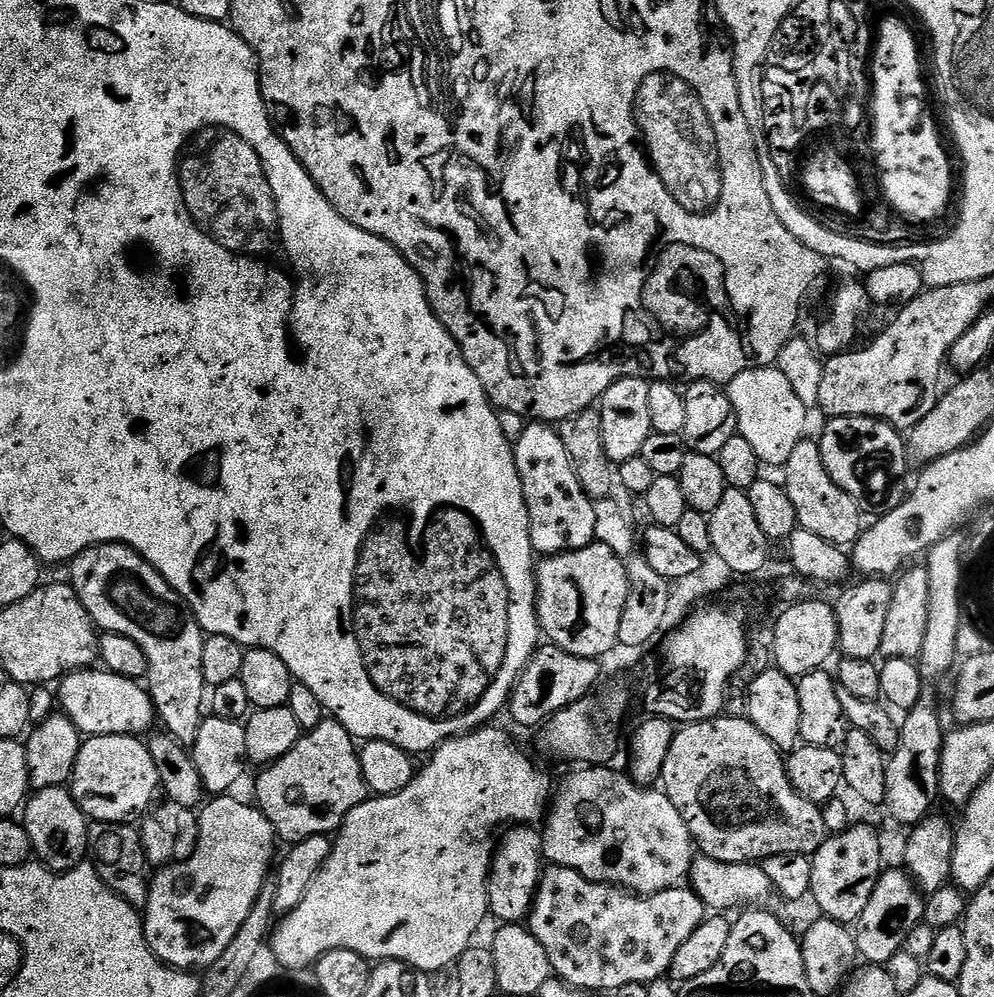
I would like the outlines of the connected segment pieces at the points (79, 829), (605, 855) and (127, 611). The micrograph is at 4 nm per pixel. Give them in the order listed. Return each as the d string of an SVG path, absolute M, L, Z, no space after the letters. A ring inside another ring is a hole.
M67 787L33 791L23 805L22 823L26 834L30 834L35 859L51 872L69 872L85 863L88 856L89 821Z
M584 766L573 776L559 781L554 799L542 824L542 851L545 861L557 868L578 870L587 880L610 884L649 896L667 888L683 885L689 879L694 859L692 835L682 822L682 814L674 810L674 802L663 790L652 786L637 786L631 775L615 772L612 766Z
M97 544L90 547L71 561L70 568L72 589L78 594L82 606L86 606L97 629L105 633L122 634L142 646L142 654L146 654L148 663L146 687L156 705L159 723L163 731L173 736L178 743L191 746L198 738L200 723L206 712L206 685L202 674L202 646L206 633L200 623L179 594L166 582L166 578L162 578L148 562L125 544Z

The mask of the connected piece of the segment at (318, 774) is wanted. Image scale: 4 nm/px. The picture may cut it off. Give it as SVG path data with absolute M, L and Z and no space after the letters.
M326 718L321 724L314 726L314 730L304 732L299 742L282 759L275 760L261 772L264 773L256 780L255 803L276 831L277 837L283 843L285 840L285 845L288 846L306 838L335 833L350 814L350 810L354 810L354 806L358 806L370 796L368 783L362 774L357 741L348 733L346 726L331 718Z

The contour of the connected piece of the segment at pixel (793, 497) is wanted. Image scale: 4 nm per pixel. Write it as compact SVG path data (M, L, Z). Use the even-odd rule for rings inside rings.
M805 438L794 446L794 454L782 465L782 483L786 494L790 494L790 502L794 502L794 514L798 514L798 525L810 530L810 534L818 534L818 538L826 538L826 542L841 546L855 545L860 539L861 505L826 470L826 462L822 462L822 450L815 439Z

